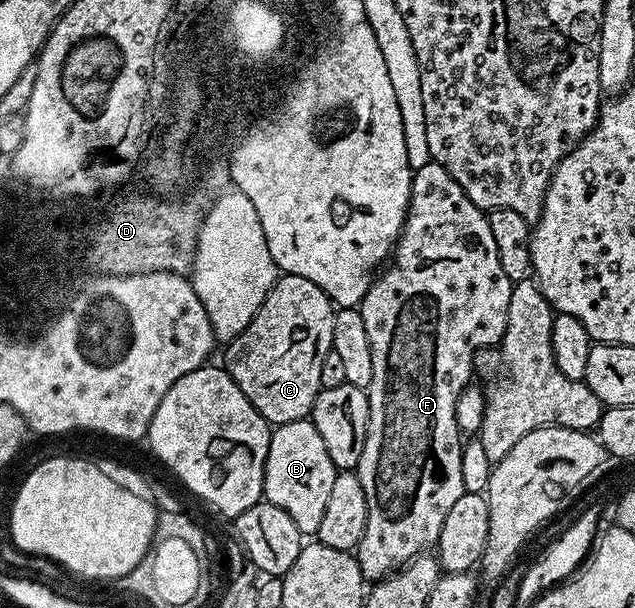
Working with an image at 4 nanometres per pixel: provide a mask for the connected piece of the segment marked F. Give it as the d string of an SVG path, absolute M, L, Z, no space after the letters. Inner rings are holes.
M433 162L413 169L410 205L406 211L406 221L402 223L402 232L398 235L398 242L392 249L392 259L385 265L385 268L386 273L383 276L381 273L375 279L368 294L364 294L360 305L364 318L364 330L368 333L368 346L372 346L372 382L368 389L370 397L368 430L364 442L364 454L360 454L360 462L356 469L360 486L364 486L364 502L368 502L368 522L364 530L364 538L356 549L362 579L366 582L385 580L399 568L415 560L417 556L429 553L437 545L440 530L444 526L444 518L448 518L448 510L452 510L452 505L459 500L463 492L467 491L466 476L462 473L462 439L464 436L456 422L456 402L460 398L460 394L465 392L471 383L476 353L482 351L483 348L502 343L502 335L508 322L508 302L512 299L514 289L514 284L508 278L508 274L504 274L504 266L500 266L500 254L496 254L496 242L492 238L489 215L474 205L472 198L468 198L468 194L464 194L460 182L456 182L456 178L452 178L452 174L448 174L448 170L444 170L444 166Z

